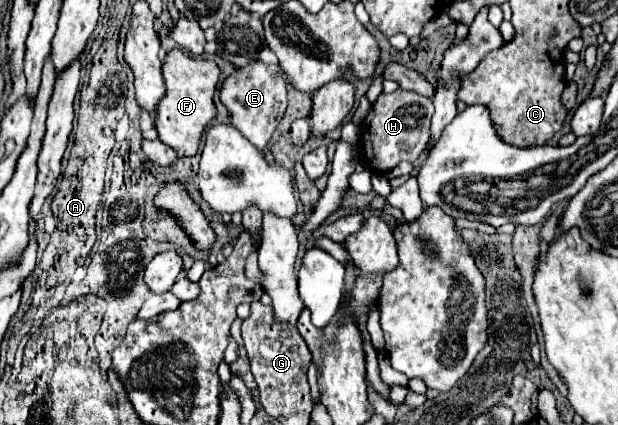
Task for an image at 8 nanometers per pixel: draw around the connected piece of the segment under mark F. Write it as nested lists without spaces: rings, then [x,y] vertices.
[[[172,49],[164,59],[162,75],[166,83],[166,95],[160,101],[158,115],[154,119],[158,139],[170,145],[178,155],[192,157],[198,153],[204,131],[216,119],[214,93],[216,93],[216,83],[220,81],[220,69],[214,61],[188,55],[182,49]]]

